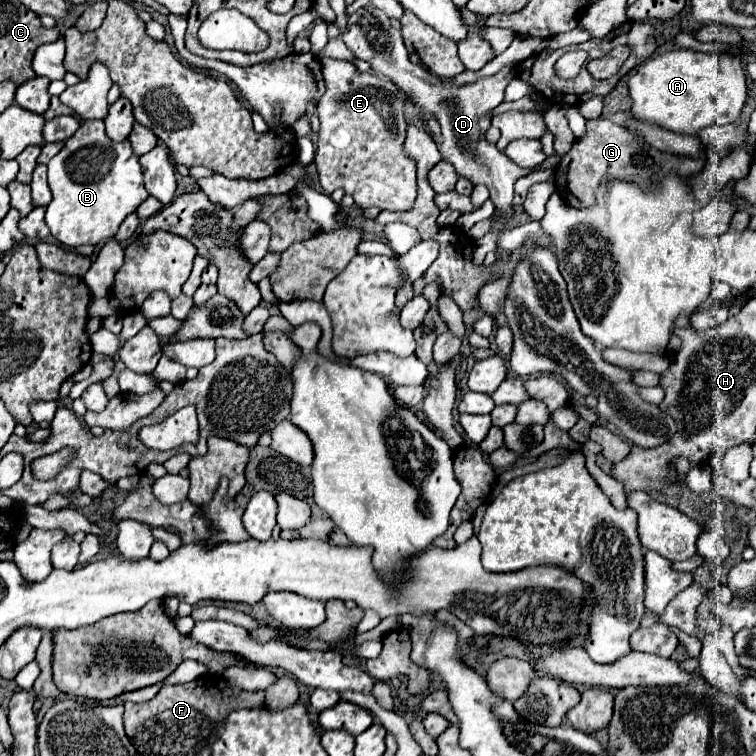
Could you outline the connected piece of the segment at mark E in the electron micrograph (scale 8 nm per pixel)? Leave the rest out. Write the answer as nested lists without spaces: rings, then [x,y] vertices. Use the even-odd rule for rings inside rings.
[[[322,58],[322,74],[326,82],[326,92],[318,102],[318,150],[316,150],[316,170],[324,192],[332,194],[336,188],[344,188],[346,194],[354,196],[356,206],[370,208],[378,206],[382,210],[410,210],[416,200],[416,162],[404,154],[402,144],[406,138],[406,120],[402,116],[402,94],[386,78],[378,78],[370,72],[358,72],[348,60]]]

